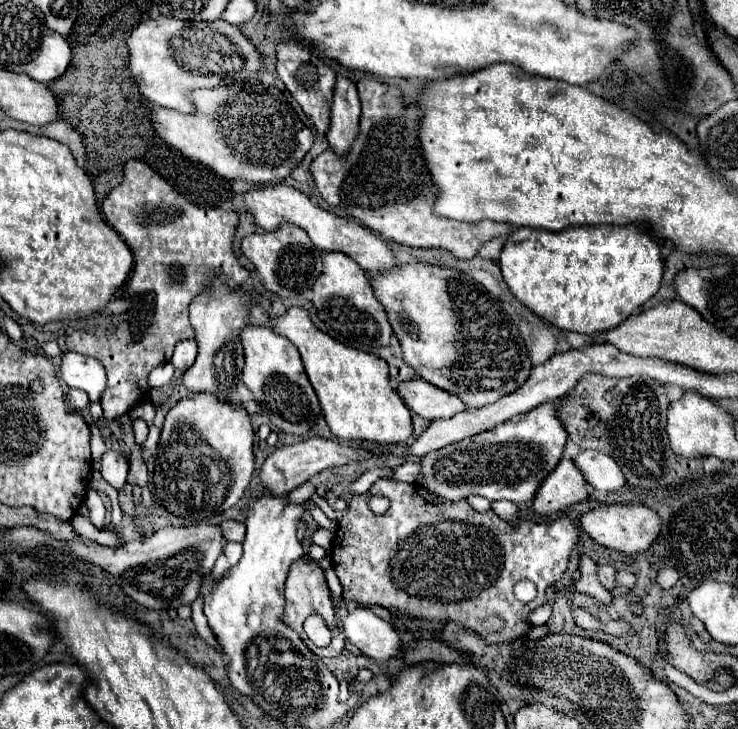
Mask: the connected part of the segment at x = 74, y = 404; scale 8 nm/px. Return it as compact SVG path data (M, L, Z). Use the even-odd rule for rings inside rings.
M70 390L68 392L68 404L74 412L82 412L84 408L90 406L90 400L88 400L88 394L84 394L84 390Z

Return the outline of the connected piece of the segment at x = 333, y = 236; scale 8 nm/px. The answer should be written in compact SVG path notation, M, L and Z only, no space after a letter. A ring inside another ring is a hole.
M276 184L276 186L258 186L252 188L244 194L244 206L250 212L250 216L254 218L254 222L262 228L262 230L276 230L280 224L296 224L300 228L304 228L312 240L312 244L318 250L326 250L326 252L344 252L346 256L350 256L352 260L356 260L368 274L376 272L376 270L386 270L396 266L396 258L392 256L392 250L370 230L366 230L364 226L350 222L346 218L340 218L328 210L322 210L318 206L312 204L312 200L286 186L286 184Z

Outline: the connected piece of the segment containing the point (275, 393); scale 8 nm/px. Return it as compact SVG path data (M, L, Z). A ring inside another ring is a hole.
M246 326L240 332L240 340L244 346L244 370L242 370L242 380L246 388L254 394L254 400L258 402L260 410L270 418L270 422L290 434L300 434L306 436L310 428L318 422L322 416L316 392L306 378L304 366L300 352L294 348L294 344L276 334L272 328L266 326Z

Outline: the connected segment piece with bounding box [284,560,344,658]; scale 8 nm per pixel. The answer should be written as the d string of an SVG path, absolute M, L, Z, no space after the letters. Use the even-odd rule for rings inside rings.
M296 560L292 566L290 566L290 572L288 572L288 580L286 580L286 610L284 610L284 622L290 624L298 636L306 642L306 646L320 658L336 658L342 650L344 650L344 636L338 632L336 628L336 618L334 618L334 608L332 608L332 600L328 596L328 586L326 586L326 578L324 578L324 570L316 564L316 562L306 562L306 560ZM310 614L320 614L330 632L332 632L332 642L328 648L318 648L314 646L314 642L306 636L304 632L304 620L310 616Z

